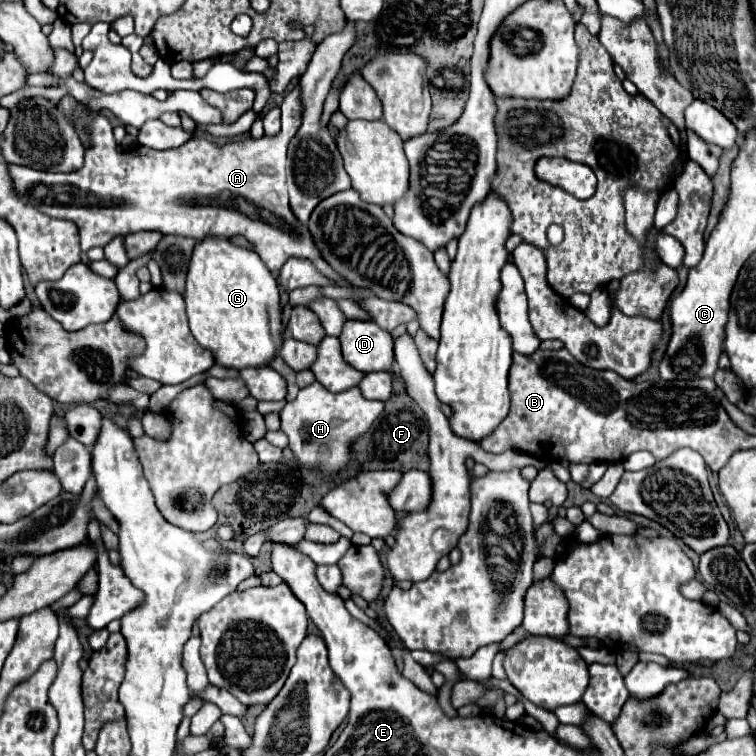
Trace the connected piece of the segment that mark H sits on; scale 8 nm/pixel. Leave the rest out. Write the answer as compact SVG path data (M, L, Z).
M319 382L301 388L293 402L287 402L281 410L281 430L289 438L289 448L299 462L315 466L325 474L339 472L349 464L349 444L365 434L373 420L383 412L383 402L363 398L359 388L349 388L343 392L329 392Z

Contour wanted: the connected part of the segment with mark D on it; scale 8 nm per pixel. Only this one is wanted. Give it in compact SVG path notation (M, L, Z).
M347 320L341 332L341 352L355 370L379 372L393 362L393 340L373 320Z

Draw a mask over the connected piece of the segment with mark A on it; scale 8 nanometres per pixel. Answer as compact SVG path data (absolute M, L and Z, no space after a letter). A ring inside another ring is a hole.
M295 86L283 98L283 122L275 136L247 138L217 146L193 138L179 148L153 150L137 146L131 152L117 152L113 128L103 114L87 120L89 146L85 164L69 174L41 172L23 166L9 166L17 194L53 218L71 218L79 226L81 250L105 246L115 236L155 230L195 240L205 236L243 236L265 262L273 276L289 258L311 260L313 266L335 286L351 286L321 256L305 224L291 212L287 198L287 156L289 140L297 134L303 116L301 88Z

